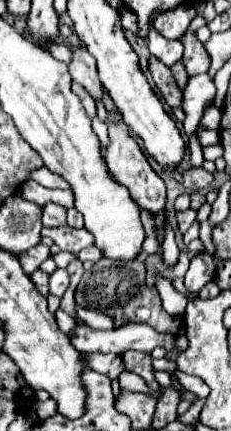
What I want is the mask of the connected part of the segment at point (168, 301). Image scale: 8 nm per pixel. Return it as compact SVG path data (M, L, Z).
M162 276L156 278L156 290L160 292L164 310L166 310L170 316L182 320L182 316L184 316L184 308L186 308L186 302L188 302L186 296L182 296L180 292L176 292L174 286L172 286L172 282L166 280L166 278L162 278Z

